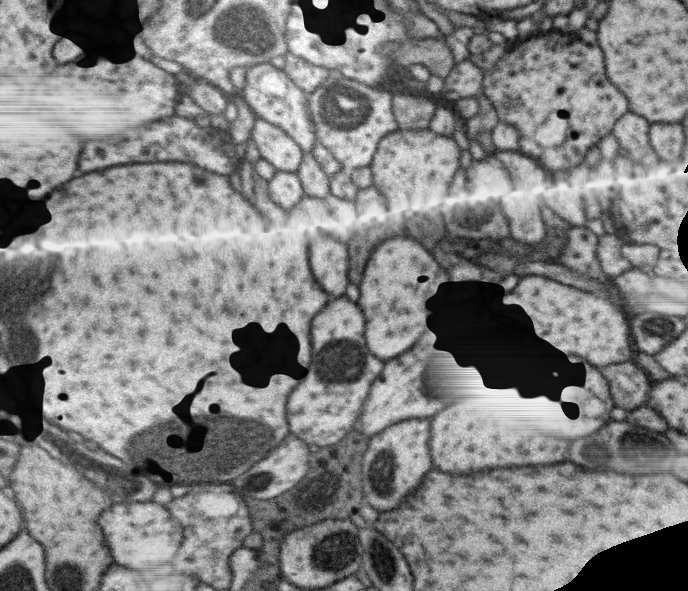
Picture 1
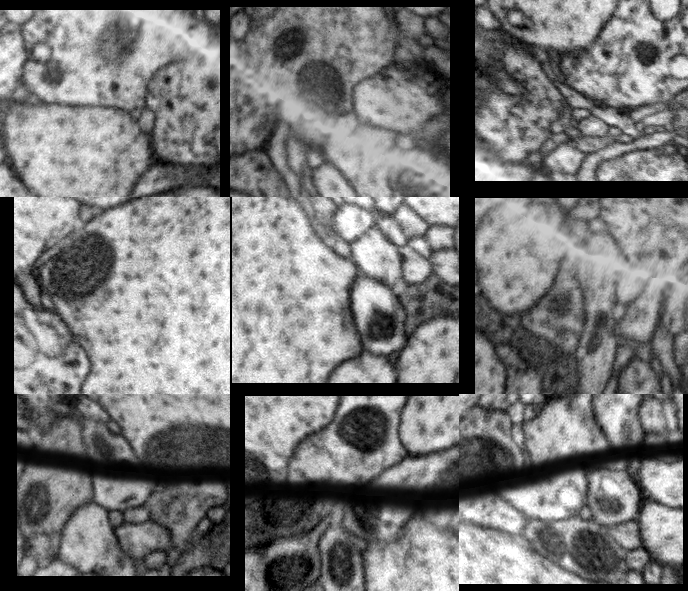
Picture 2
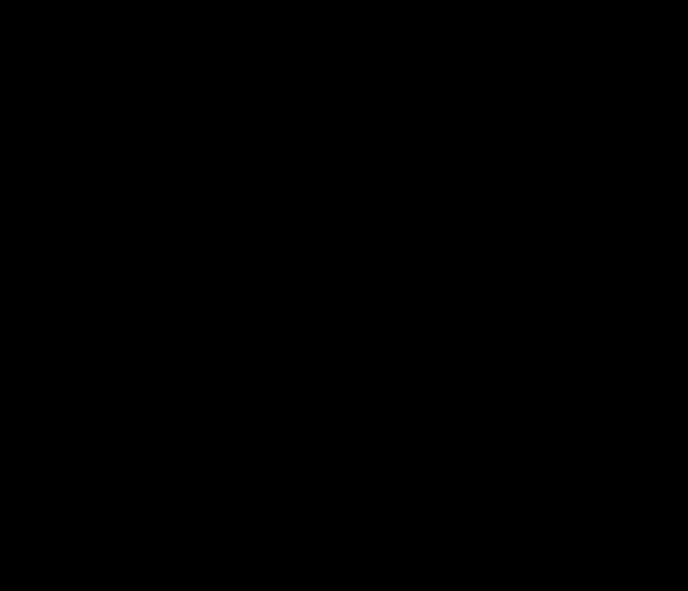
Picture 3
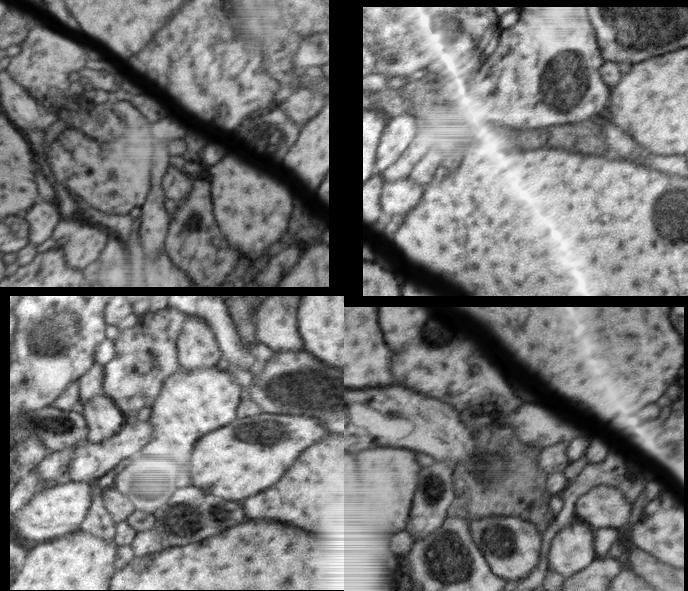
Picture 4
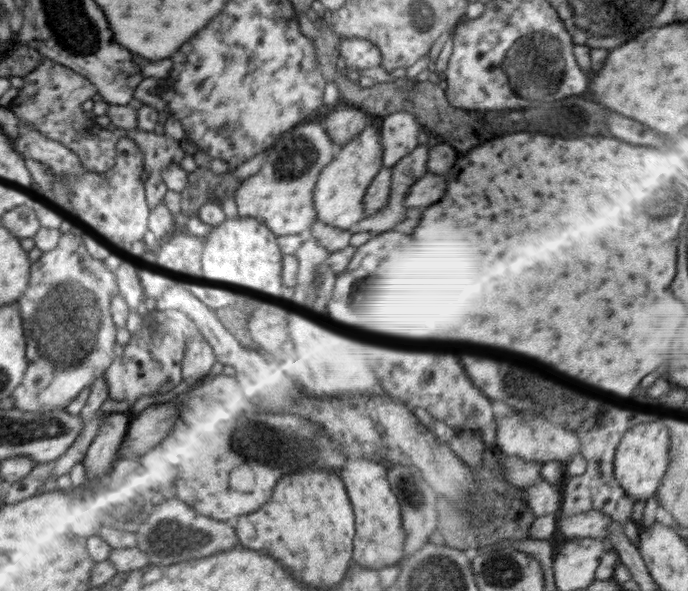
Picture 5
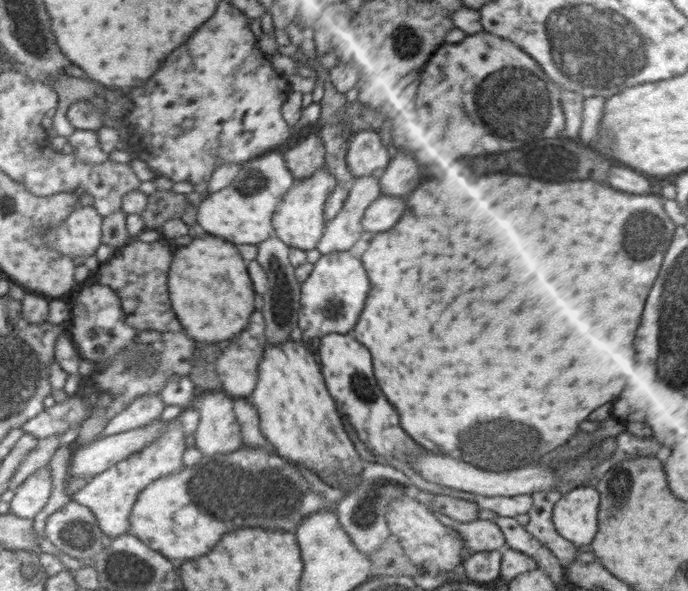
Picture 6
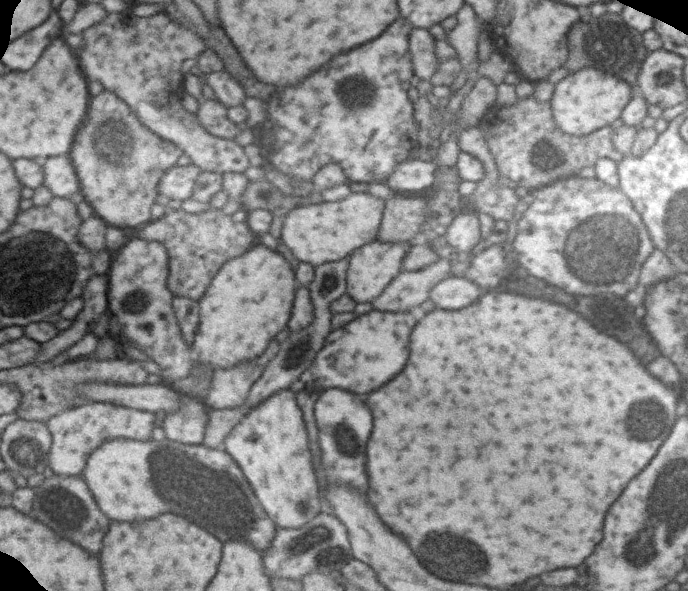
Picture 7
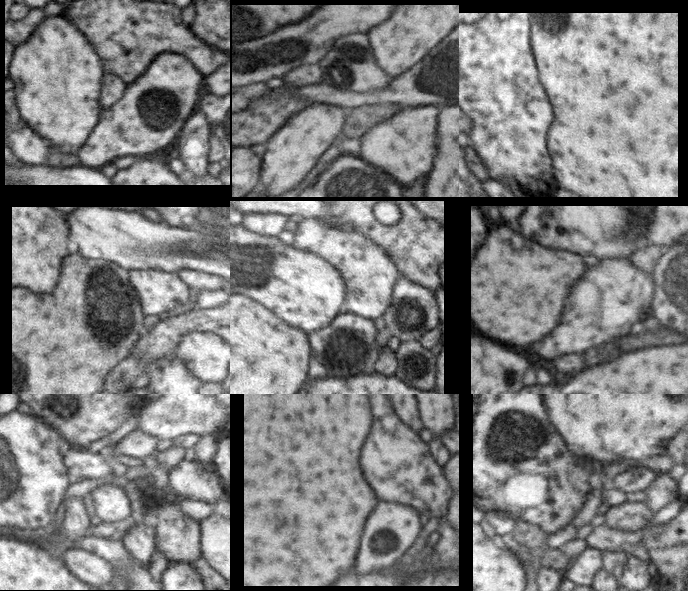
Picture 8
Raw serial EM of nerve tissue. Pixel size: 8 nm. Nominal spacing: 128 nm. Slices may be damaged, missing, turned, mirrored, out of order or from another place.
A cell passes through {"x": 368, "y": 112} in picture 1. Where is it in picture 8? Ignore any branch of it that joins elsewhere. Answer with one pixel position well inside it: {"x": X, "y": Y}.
{"x": 497, "y": 577}

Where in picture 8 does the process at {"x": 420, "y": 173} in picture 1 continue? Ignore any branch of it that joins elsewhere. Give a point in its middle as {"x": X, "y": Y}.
{"x": 56, "y": 75}

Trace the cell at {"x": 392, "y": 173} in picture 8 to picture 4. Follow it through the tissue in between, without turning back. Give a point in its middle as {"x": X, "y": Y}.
{"x": 390, "y": 479}

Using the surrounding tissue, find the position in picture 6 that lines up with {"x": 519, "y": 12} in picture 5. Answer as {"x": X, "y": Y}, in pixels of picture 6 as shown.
{"x": 497, "y": 47}

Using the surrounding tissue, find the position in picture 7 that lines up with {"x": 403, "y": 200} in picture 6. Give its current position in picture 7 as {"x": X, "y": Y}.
{"x": 468, "y": 291}

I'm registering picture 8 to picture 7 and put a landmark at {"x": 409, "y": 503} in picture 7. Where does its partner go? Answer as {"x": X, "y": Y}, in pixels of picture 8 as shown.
{"x": 297, "y": 577}

